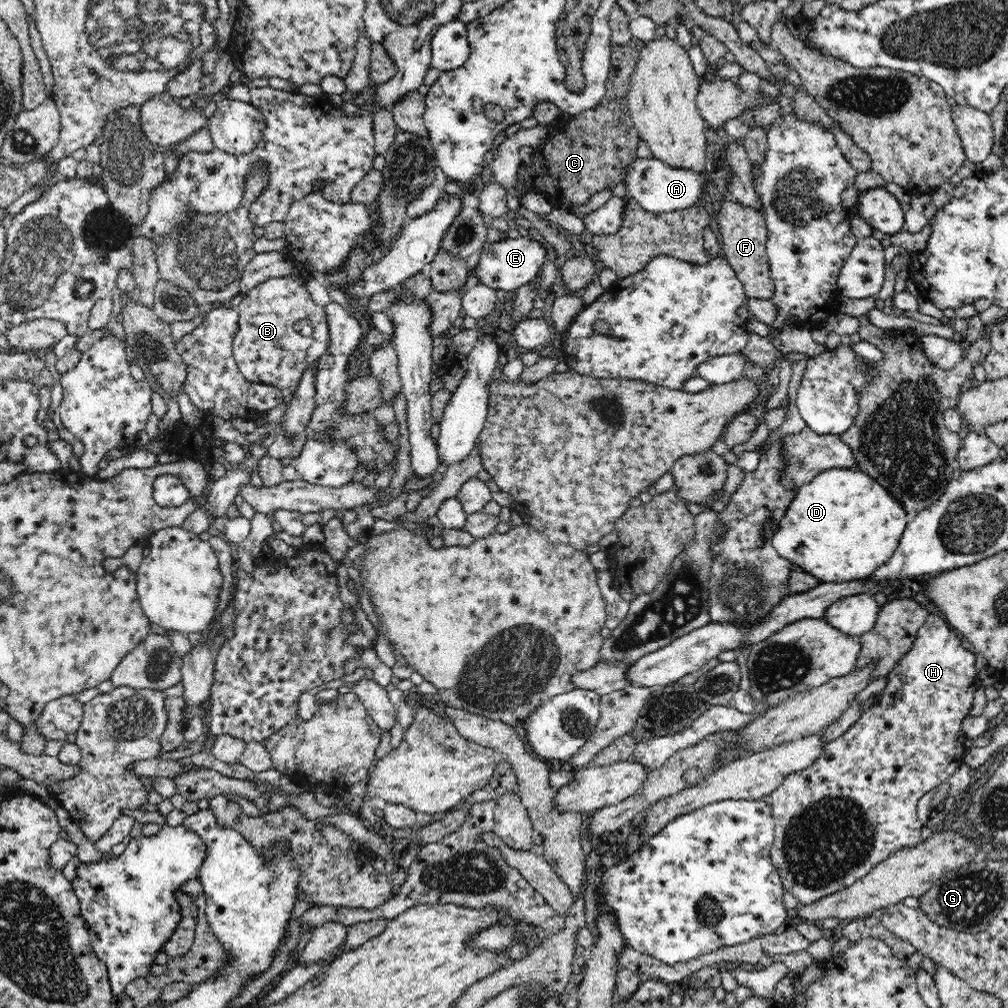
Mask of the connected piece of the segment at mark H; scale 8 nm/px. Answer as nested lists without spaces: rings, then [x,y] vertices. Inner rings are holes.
[[[933,609],[924,625],[920,626],[911,650],[896,660],[893,670],[885,678],[886,687],[873,696],[874,700],[867,710],[864,710],[846,732],[836,739],[826,742],[823,752],[819,758],[812,762],[812,766],[798,770],[798,772],[790,772],[788,776],[784,776],[780,786],[770,793],[771,809],[775,818],[775,839],[771,848],[771,859],[784,883],[785,892],[794,895],[799,900],[800,905],[812,904],[821,898],[830,896],[830,894],[846,890],[848,886],[852,886],[857,880],[864,878],[879,862],[891,856],[894,850],[898,850],[902,846],[916,846],[920,842],[920,830],[923,824],[916,815],[916,804],[932,788],[936,788],[948,780],[963,763],[967,747],[965,747],[966,738],[962,730],[962,723],[972,708],[974,692],[981,687],[978,668],[975,665],[976,655],[966,648],[964,642],[957,638],[956,633],[948,625],[946,618],[936,609]]]

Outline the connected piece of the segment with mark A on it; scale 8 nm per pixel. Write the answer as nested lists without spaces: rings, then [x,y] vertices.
[[[637,158],[626,168],[627,197],[634,198],[644,210],[654,213],[680,212],[696,206],[707,183],[705,170],[694,173],[690,169],[672,168],[656,158]]]

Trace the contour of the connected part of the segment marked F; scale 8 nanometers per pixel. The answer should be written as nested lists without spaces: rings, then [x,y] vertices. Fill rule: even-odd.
[[[731,200],[723,204],[718,216],[718,226],[722,236],[721,254],[743,284],[747,298],[771,300],[775,284],[770,277],[770,262],[767,255],[768,229],[763,213]]]

